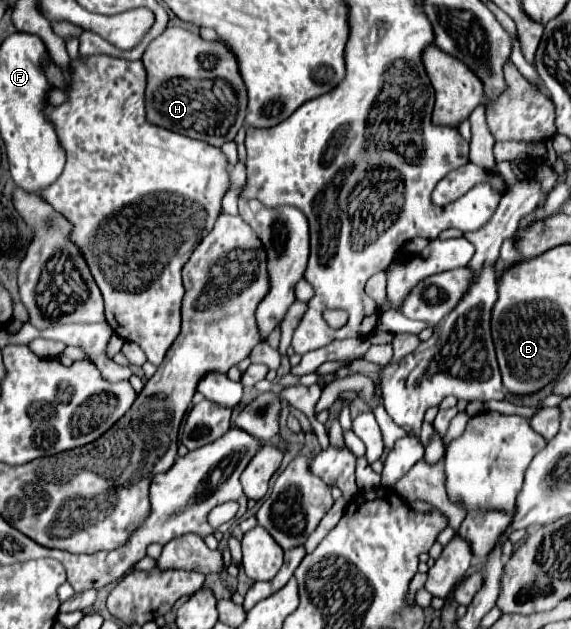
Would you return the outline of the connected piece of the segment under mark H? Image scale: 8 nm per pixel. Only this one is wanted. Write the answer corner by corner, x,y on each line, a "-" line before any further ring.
168,26
142,54
148,74
146,120
154,126
222,146
234,140
246,116
246,86
238,72
234,54
222,44
210,44
198,34

